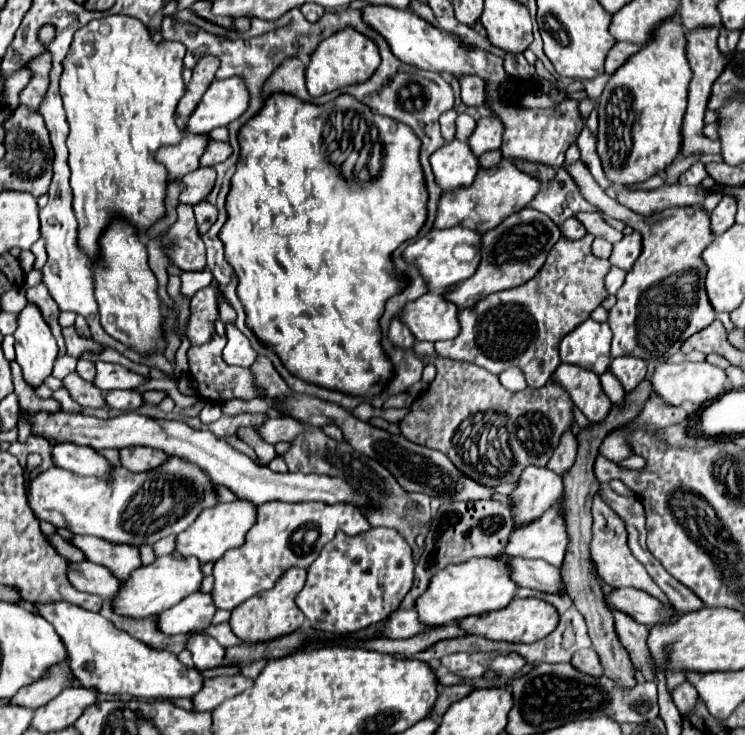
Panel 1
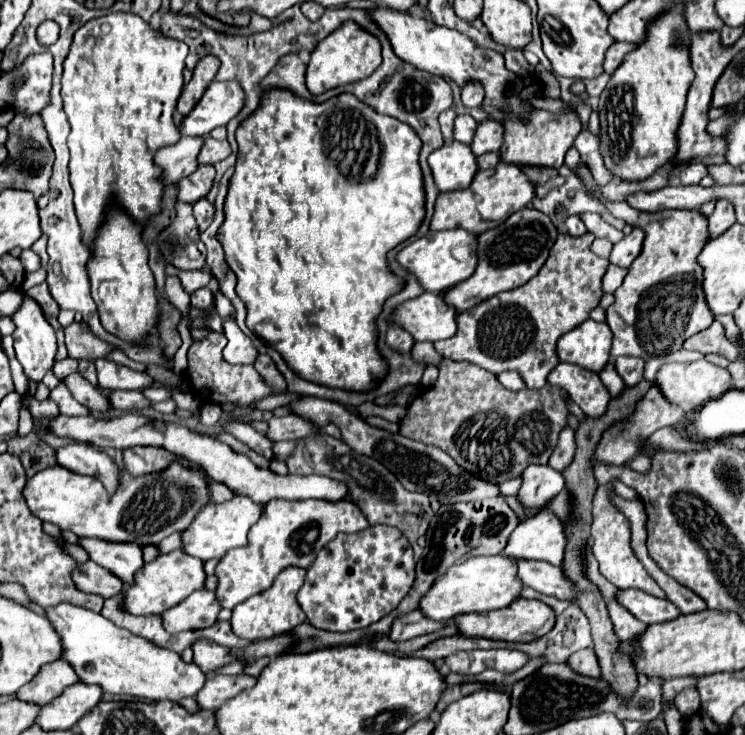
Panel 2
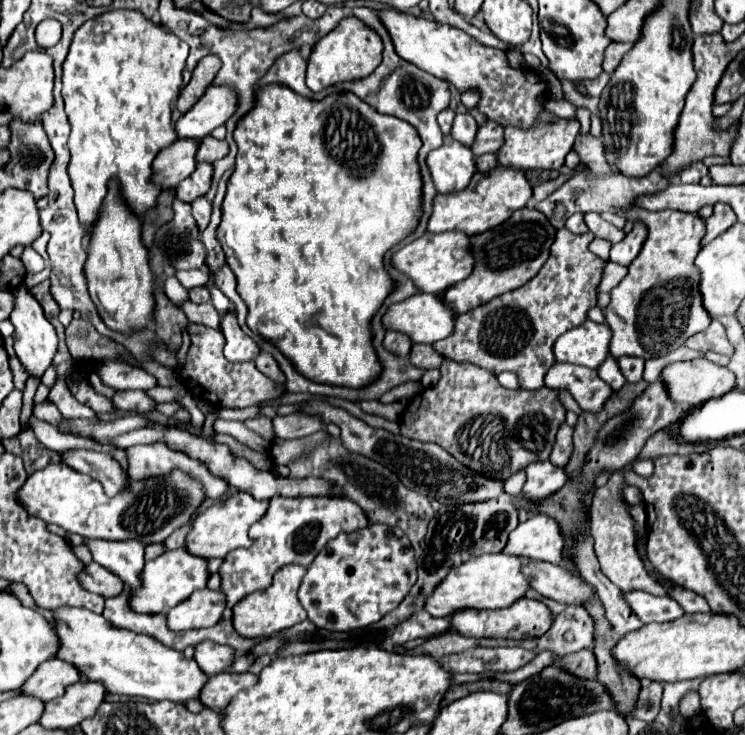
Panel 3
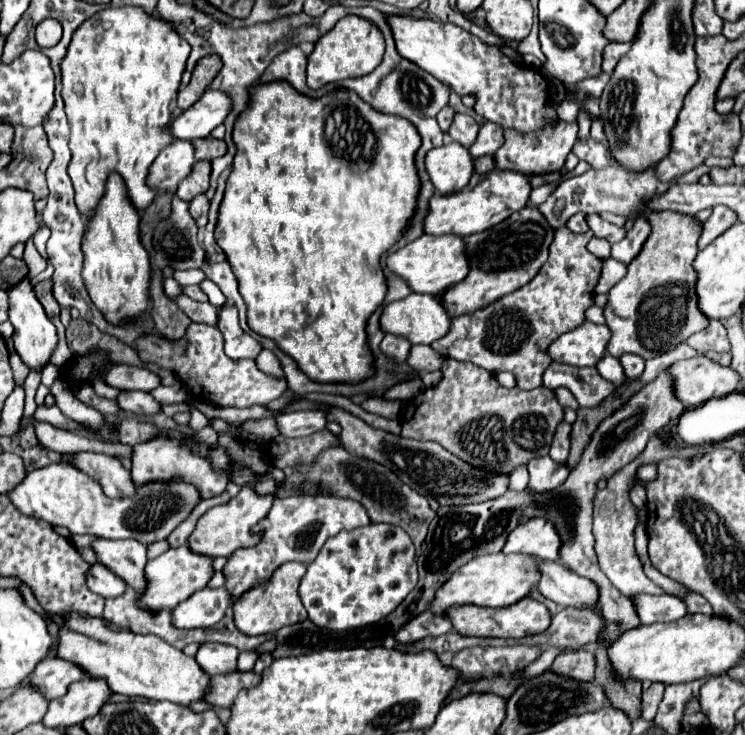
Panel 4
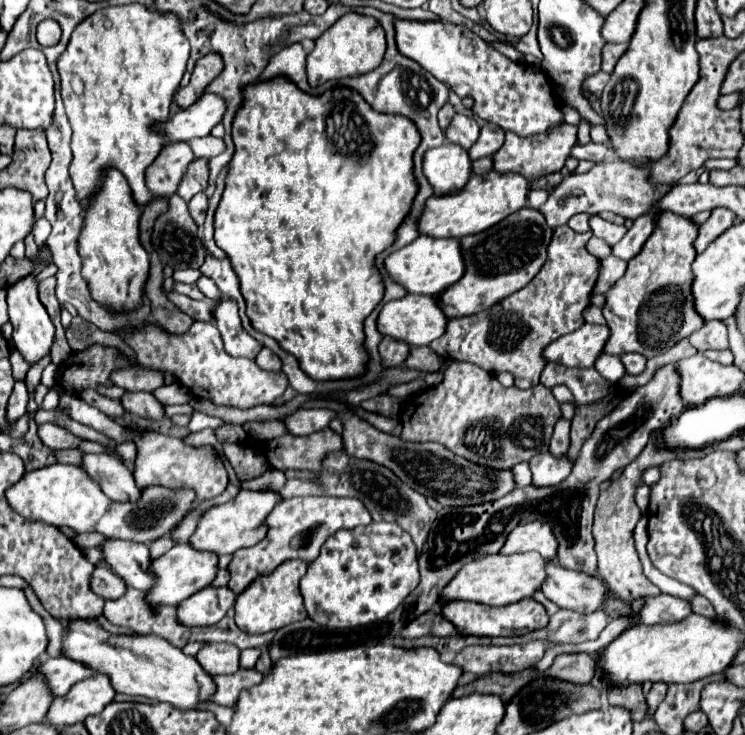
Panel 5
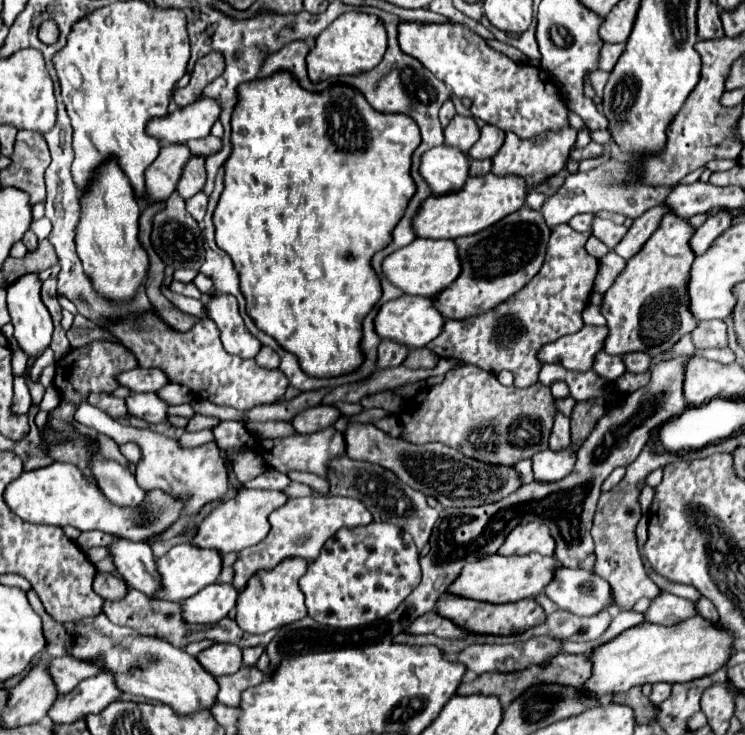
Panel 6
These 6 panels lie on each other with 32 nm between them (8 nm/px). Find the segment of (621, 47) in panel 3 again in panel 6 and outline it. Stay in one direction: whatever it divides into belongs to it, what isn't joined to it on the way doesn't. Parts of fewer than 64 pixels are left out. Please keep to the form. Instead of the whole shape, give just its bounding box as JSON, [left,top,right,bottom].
[600,44,626,72]

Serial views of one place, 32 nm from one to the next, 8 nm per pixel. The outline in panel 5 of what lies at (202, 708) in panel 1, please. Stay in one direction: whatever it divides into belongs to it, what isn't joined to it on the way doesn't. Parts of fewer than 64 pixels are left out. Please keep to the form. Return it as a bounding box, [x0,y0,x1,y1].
[212,670,262,706]

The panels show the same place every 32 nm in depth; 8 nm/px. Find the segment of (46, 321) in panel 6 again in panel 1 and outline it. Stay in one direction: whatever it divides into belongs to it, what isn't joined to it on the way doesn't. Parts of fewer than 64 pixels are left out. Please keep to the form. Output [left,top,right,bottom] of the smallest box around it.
[14,304,58,390]

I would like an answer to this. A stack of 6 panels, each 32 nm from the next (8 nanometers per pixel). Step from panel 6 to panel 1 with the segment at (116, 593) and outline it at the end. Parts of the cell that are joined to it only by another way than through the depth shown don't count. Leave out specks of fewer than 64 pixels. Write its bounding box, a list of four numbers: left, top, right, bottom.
[68,560,120,598]

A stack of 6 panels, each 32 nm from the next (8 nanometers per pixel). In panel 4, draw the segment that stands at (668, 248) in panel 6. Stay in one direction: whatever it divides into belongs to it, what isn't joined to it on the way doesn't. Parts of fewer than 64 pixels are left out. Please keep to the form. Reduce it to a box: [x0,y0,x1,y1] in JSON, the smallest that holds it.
[604,210,710,358]

